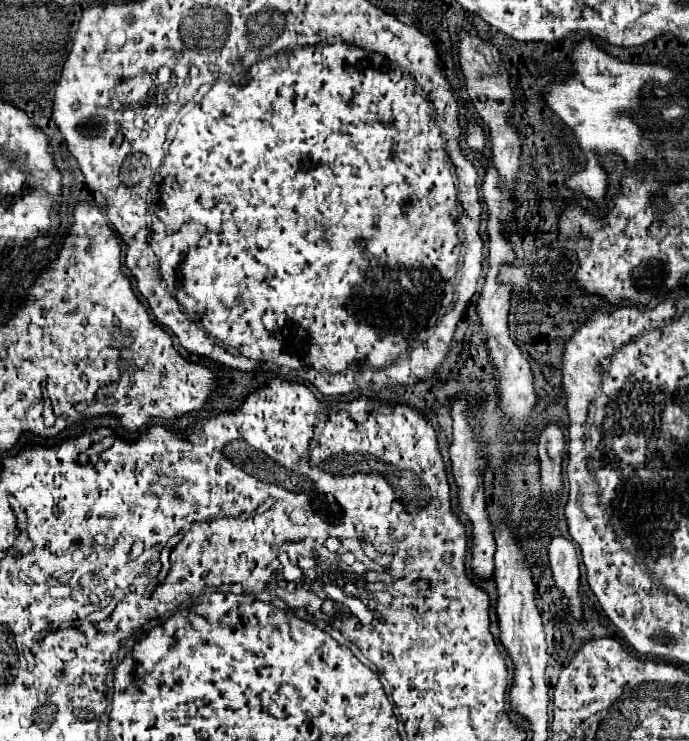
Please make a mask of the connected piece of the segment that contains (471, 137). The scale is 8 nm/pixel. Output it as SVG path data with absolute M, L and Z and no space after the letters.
M468 122L468 146L476 152L480 152L486 144L486 136L484 136L484 130L480 126L476 126L476 122Z

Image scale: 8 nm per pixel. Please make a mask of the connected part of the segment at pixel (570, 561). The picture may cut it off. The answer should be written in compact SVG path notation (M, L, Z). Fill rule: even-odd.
M556 536L550 544L550 568L554 574L556 586L568 596L570 610L576 620L582 618L582 598L578 594L578 556L574 544L562 536Z

